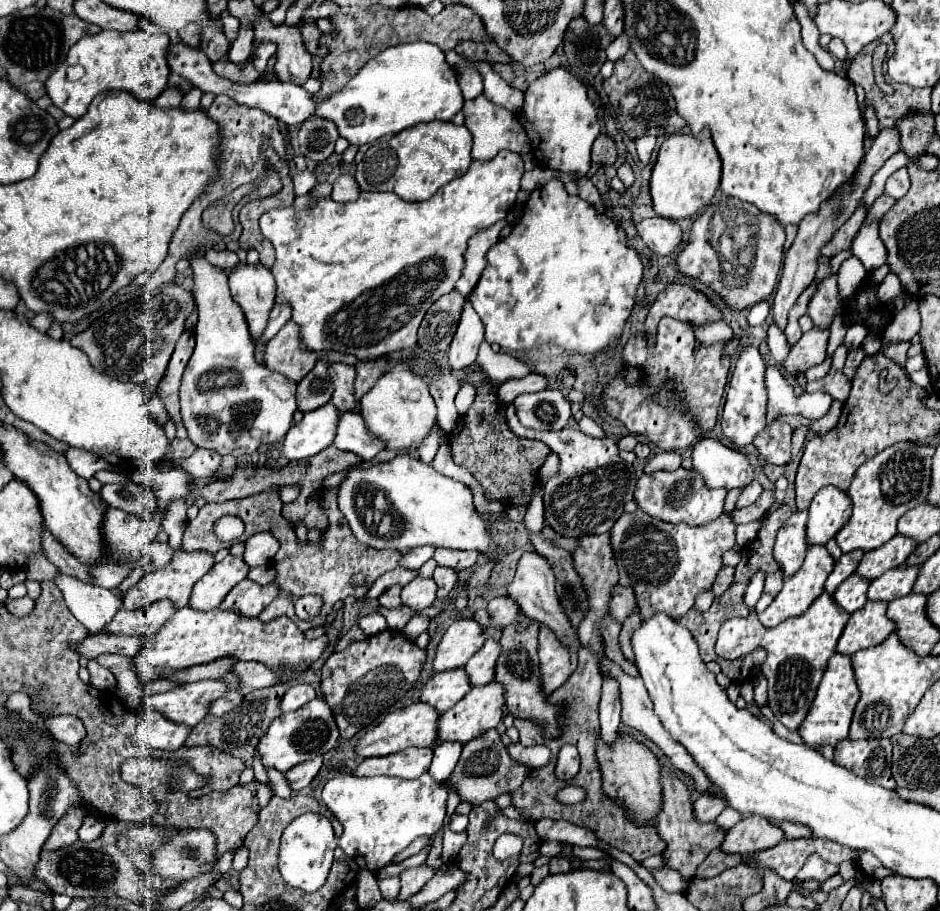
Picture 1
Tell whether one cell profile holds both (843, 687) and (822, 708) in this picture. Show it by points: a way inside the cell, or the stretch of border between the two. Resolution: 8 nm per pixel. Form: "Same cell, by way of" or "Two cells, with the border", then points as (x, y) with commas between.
Same cell, by way of (834, 700)

